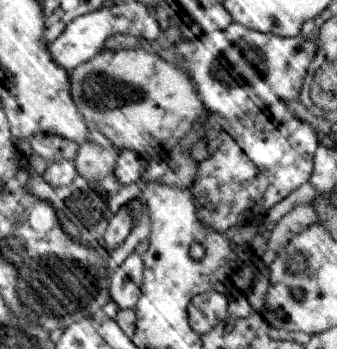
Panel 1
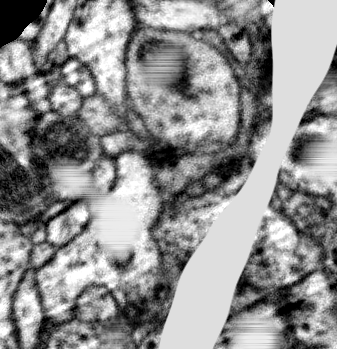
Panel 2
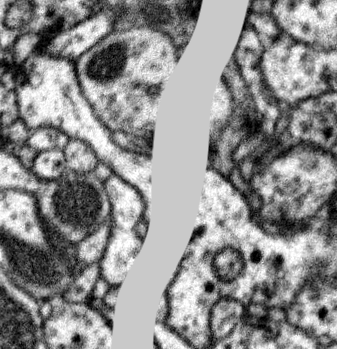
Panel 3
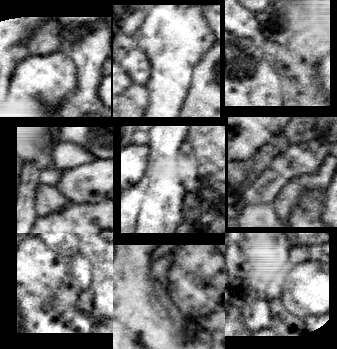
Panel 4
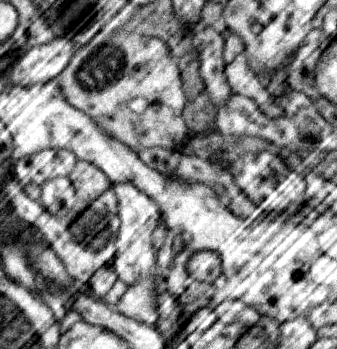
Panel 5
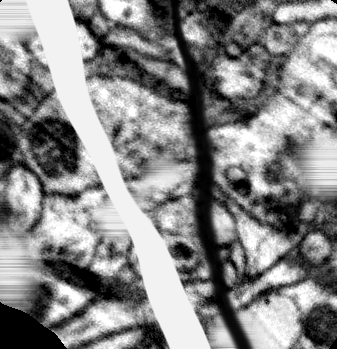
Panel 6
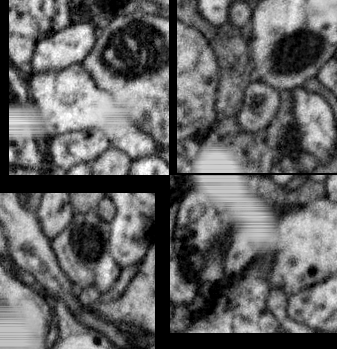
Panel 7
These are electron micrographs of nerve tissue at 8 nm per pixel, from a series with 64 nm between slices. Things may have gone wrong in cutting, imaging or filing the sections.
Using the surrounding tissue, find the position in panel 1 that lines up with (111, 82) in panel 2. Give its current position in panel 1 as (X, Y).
(81, 133)

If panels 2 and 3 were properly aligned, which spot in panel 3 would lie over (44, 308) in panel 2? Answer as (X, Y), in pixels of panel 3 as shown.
(195, 348)

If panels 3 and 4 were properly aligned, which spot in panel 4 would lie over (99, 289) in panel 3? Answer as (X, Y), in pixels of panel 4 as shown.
(43, 177)

